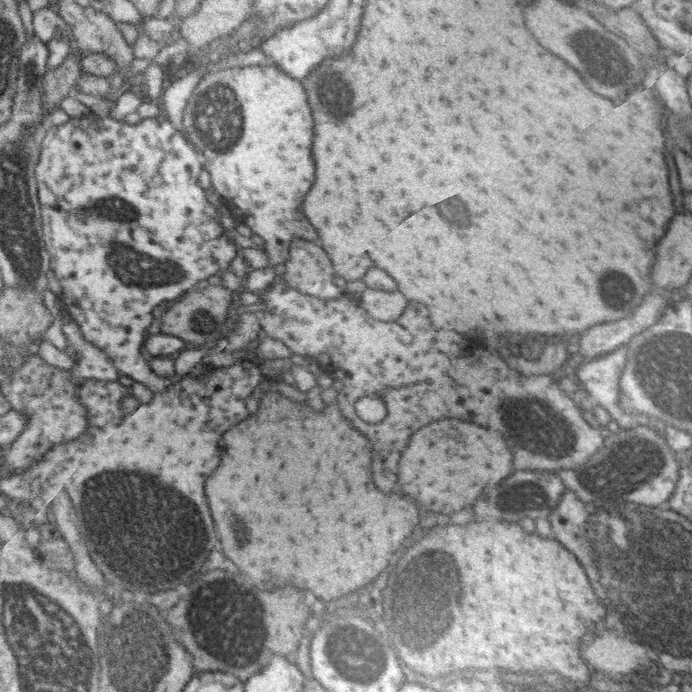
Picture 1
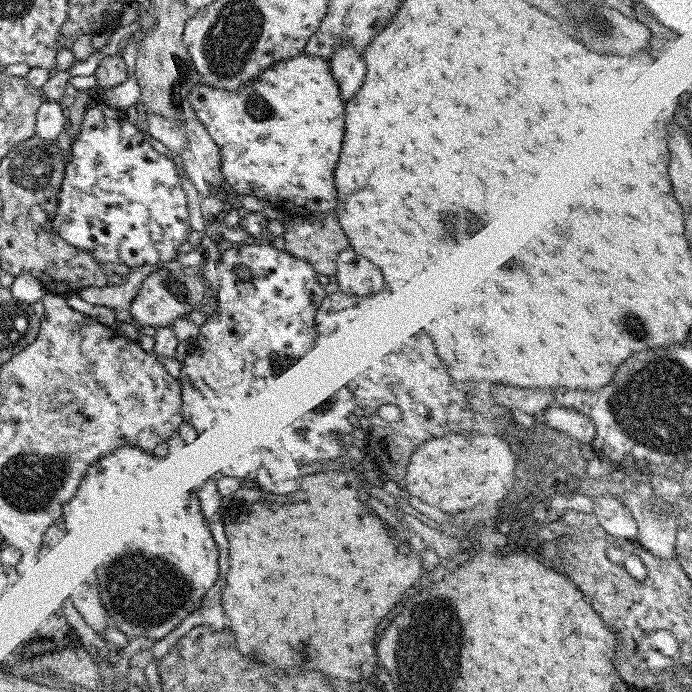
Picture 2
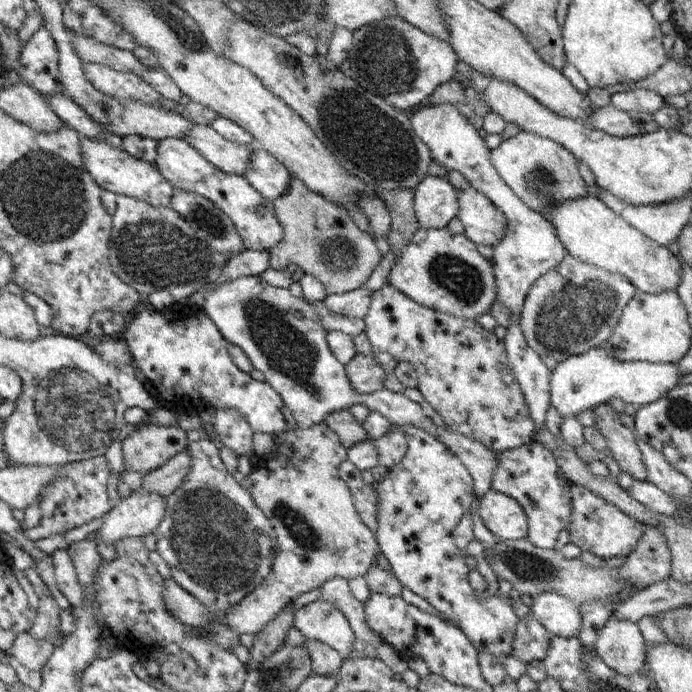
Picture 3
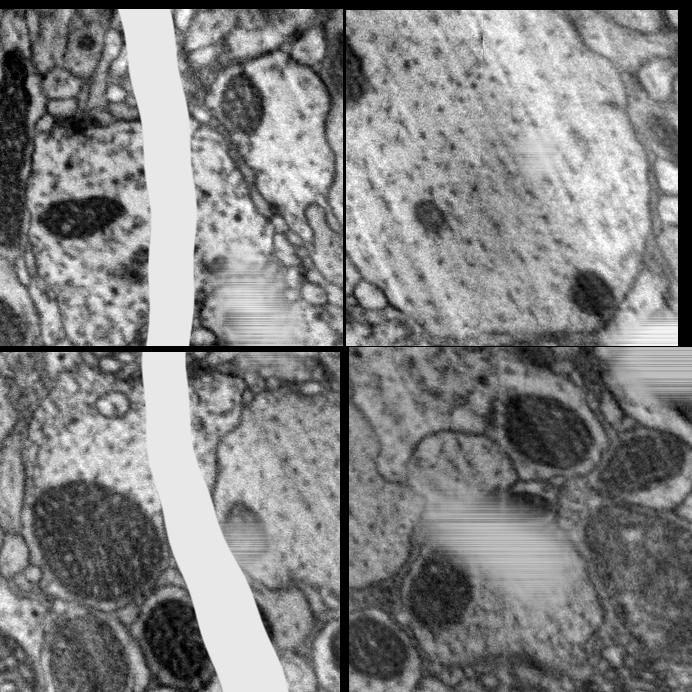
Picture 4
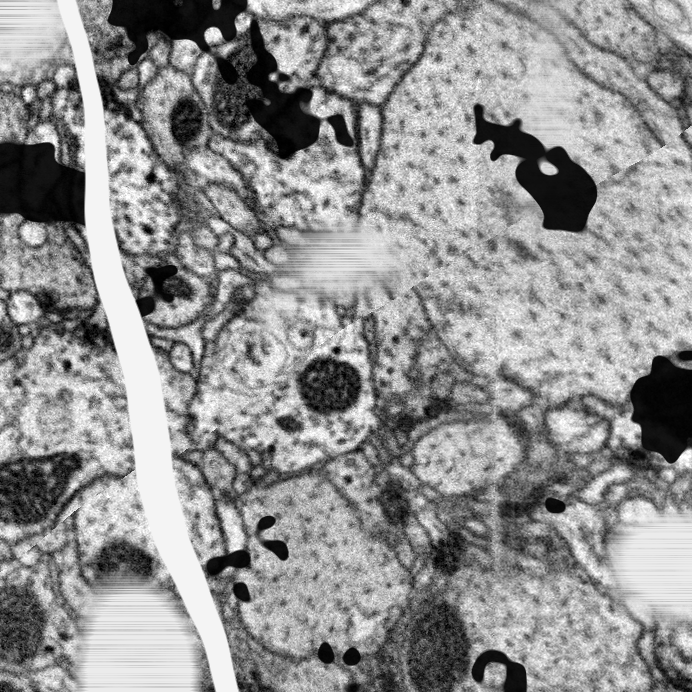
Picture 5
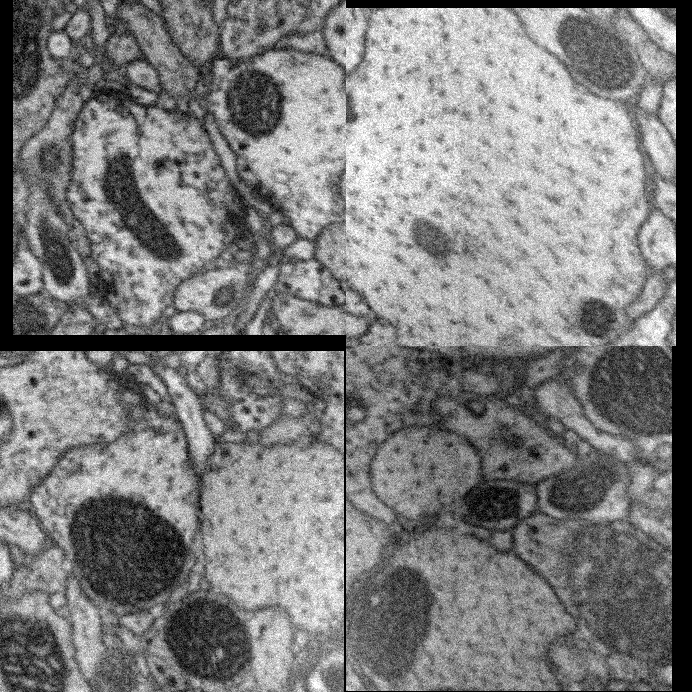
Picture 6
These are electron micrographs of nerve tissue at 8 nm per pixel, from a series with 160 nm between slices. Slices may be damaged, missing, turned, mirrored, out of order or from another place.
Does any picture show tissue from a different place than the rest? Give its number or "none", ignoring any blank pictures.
3

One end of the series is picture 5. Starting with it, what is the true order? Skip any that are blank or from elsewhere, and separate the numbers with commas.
5, 2, 6, 1, 4

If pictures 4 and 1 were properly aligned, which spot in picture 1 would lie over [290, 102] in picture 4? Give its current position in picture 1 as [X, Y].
[260, 108]

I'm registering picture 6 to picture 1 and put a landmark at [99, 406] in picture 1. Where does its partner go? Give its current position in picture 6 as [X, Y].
[111, 399]

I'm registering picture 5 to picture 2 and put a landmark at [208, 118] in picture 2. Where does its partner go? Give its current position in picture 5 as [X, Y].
[219, 148]

